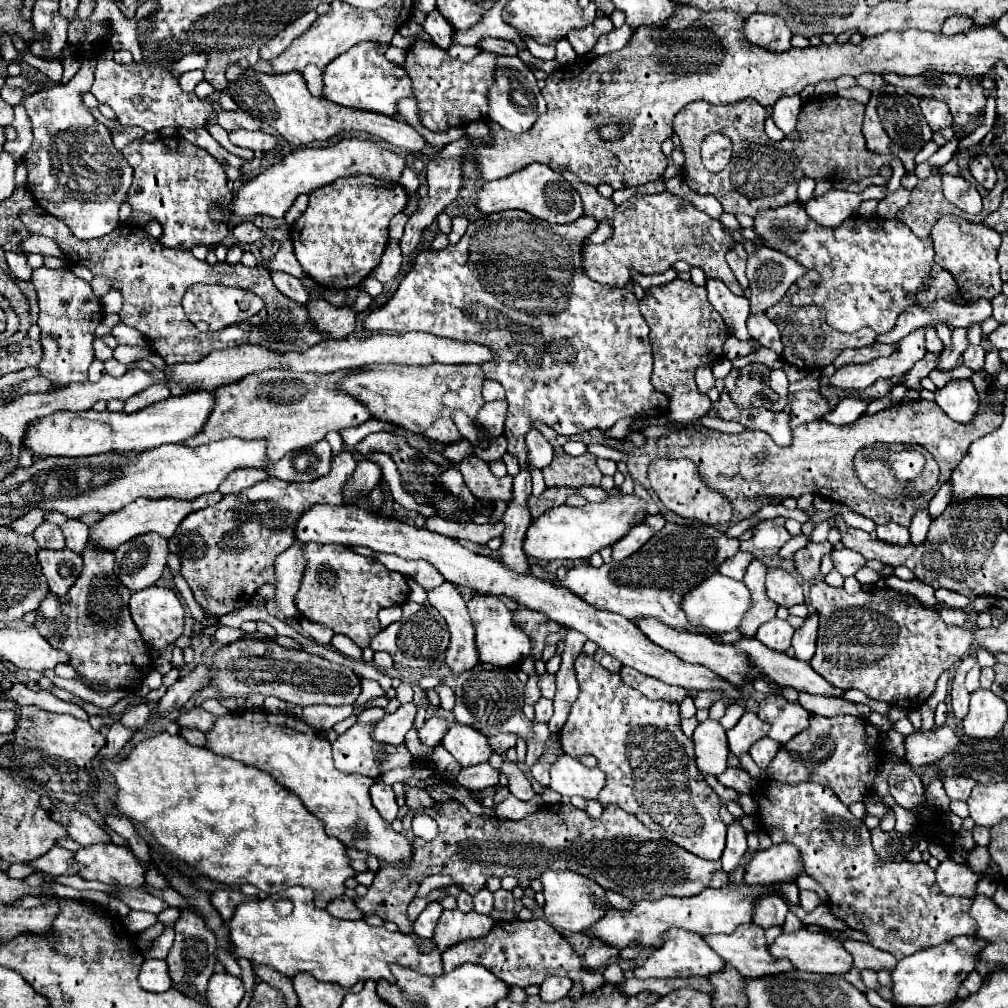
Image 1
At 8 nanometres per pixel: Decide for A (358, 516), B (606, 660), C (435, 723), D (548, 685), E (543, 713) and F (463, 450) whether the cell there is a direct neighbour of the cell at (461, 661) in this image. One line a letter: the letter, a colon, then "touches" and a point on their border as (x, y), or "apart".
A: touches (453, 583)
B: apart
C: apart
D: apart
E: apart
F: apart

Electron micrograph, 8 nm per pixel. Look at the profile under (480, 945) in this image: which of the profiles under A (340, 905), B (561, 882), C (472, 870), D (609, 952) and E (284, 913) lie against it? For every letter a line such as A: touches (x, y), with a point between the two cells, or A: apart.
A: apart
B: touches (553, 925)
C: apart
D: touches (586, 967)
E: touches (442, 963)

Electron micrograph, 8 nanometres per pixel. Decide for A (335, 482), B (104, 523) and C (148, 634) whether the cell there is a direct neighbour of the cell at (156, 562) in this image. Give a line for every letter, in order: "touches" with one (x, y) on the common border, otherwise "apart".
A: touches (168, 545)
B: touches (140, 535)
C: touches (145, 588)

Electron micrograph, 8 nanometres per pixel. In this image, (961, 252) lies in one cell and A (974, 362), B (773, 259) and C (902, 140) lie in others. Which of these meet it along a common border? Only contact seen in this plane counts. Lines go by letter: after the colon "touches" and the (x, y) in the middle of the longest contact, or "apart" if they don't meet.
A: apart
B: apart
C: apart

